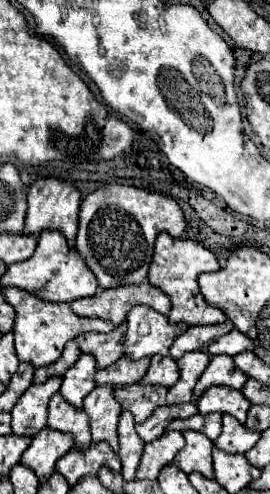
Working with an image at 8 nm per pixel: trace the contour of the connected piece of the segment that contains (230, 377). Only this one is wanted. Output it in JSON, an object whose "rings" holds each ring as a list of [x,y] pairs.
{"rings":[[[216,355],[216,357],[212,357],[210,365],[206,367],[206,371],[202,373],[202,377],[200,377],[198,385],[196,385],[194,401],[198,401],[200,395],[212,385],[224,385],[224,387],[232,387],[232,389],[242,389],[246,381],[248,381],[248,375],[244,375],[234,365],[232,357]]]}

